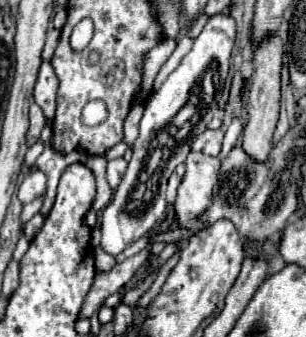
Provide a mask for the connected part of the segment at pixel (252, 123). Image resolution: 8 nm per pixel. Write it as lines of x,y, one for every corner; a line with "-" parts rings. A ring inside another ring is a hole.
279,35
267,39
261,47
255,49
255,63
253,63
253,77
251,89
247,99
247,125
243,129
243,151
257,163
267,161
269,151
273,149
273,131
279,117
279,75
283,59
283,41

